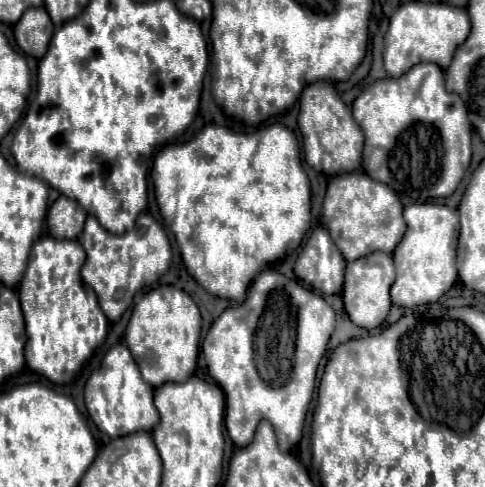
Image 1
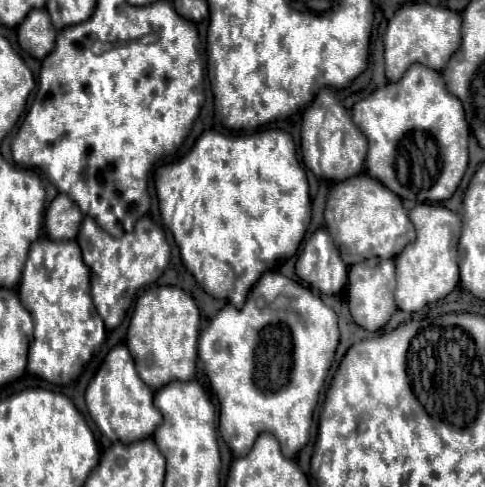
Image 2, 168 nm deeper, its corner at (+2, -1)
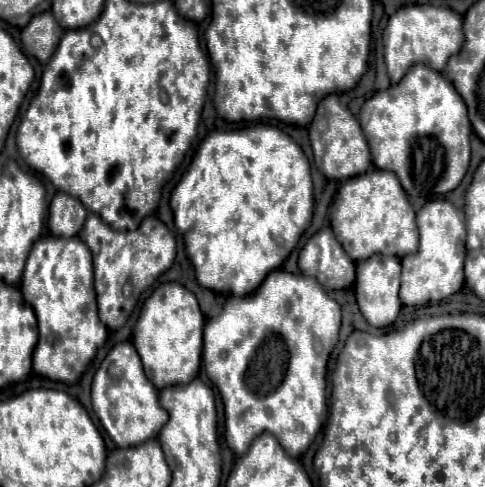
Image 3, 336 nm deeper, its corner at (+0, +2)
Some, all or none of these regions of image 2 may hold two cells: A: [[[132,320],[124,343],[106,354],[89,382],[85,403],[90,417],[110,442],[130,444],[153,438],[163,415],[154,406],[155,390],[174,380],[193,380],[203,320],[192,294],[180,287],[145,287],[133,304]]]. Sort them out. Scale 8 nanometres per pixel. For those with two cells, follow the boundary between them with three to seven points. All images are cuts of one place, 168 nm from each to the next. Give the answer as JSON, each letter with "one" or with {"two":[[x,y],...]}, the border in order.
{"A":{"two":[[124,342],[133,359],[139,377],[153,391]]}}

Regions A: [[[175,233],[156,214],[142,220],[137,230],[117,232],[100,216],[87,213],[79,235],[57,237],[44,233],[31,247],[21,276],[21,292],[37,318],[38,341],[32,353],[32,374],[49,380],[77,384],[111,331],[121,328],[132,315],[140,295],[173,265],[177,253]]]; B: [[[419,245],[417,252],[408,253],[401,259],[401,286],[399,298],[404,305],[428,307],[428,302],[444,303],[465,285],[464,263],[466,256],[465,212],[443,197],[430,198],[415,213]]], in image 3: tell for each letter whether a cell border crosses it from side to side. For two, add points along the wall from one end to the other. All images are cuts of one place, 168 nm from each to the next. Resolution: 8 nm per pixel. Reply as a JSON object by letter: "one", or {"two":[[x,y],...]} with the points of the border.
{"A":{"two":[[79,235],[92,256],[93,290],[98,316],[110,331]]},"B":"one"}

